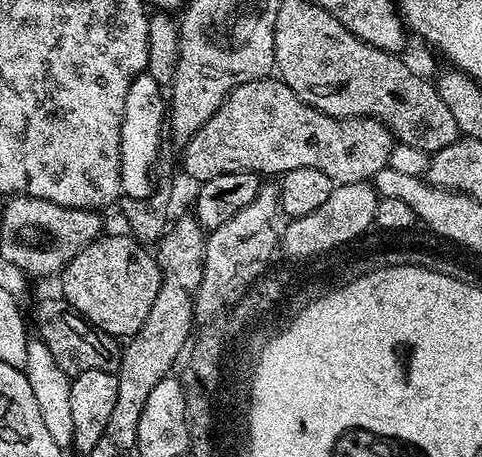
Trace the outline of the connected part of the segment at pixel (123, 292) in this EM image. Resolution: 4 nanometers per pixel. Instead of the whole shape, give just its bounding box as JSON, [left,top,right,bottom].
[59,234,162,339]

